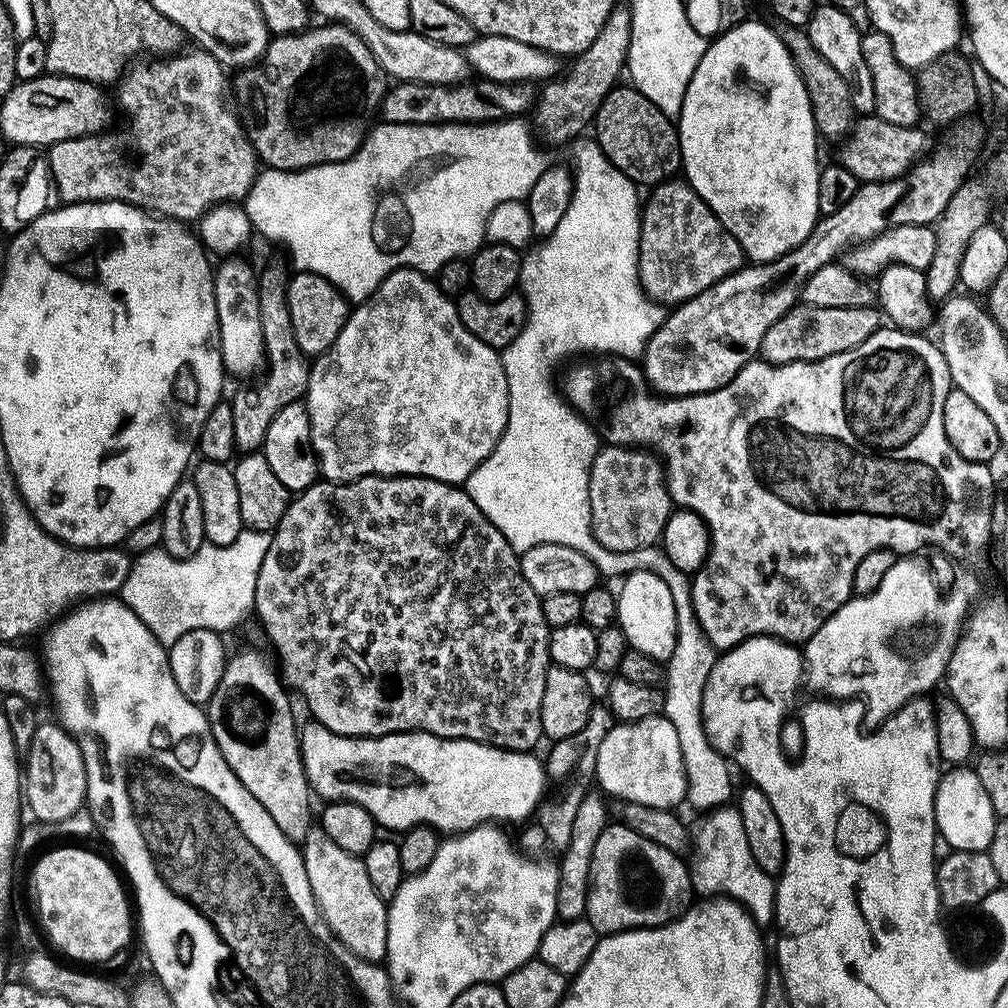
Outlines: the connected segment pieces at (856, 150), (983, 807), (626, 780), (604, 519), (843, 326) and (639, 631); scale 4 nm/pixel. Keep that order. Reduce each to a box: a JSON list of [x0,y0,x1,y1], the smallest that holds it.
[[839,114,924,182],[934,766,998,852],[594,716,688,809],[588,446,674,553],[759,306,882,366],[616,572,676,662]]

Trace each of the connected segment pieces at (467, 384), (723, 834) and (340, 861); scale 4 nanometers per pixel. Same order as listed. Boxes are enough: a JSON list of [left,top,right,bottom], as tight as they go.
[[306,268,510,485],[690,806,777,925],[302,834,388,962]]

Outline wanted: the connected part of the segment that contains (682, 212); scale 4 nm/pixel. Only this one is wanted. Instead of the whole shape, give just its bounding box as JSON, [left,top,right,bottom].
[640,180,745,306]

